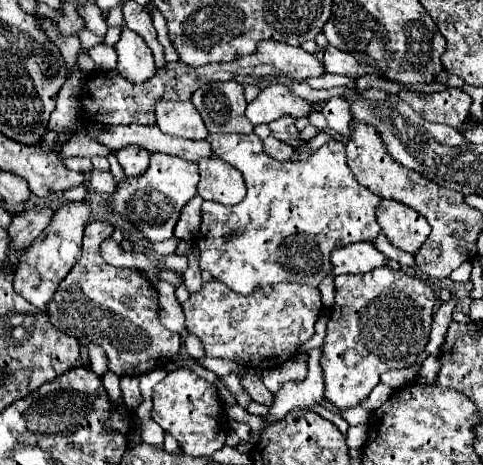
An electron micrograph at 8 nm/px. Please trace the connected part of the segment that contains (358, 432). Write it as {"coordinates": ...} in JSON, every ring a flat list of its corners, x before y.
{"coordinates":[[350,426,346,434,346,444,350,448,360,448,366,442,366,428,364,426]]}

